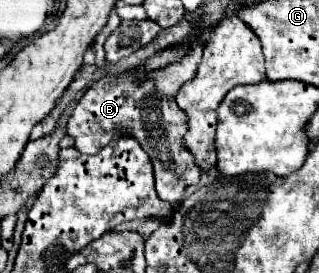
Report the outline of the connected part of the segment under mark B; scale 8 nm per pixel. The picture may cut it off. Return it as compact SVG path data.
M193 26L187 40L193 46L191 54L187 54L177 64L169 64L167 68L151 72L145 82L137 82L133 70L123 72L119 76L97 80L79 100L67 122L67 134L75 140L73 146L83 154L95 154L107 142L119 136L137 138L141 148L151 156L155 168L157 196L171 204L181 202L185 190L189 186L195 186L201 178L201 172L193 162L191 152L183 148L183 136L187 132L187 116L179 112L179 106L175 104L175 92L179 92L181 84L191 80L191 76L195 76L197 72L203 48L203 30L199 26Z

